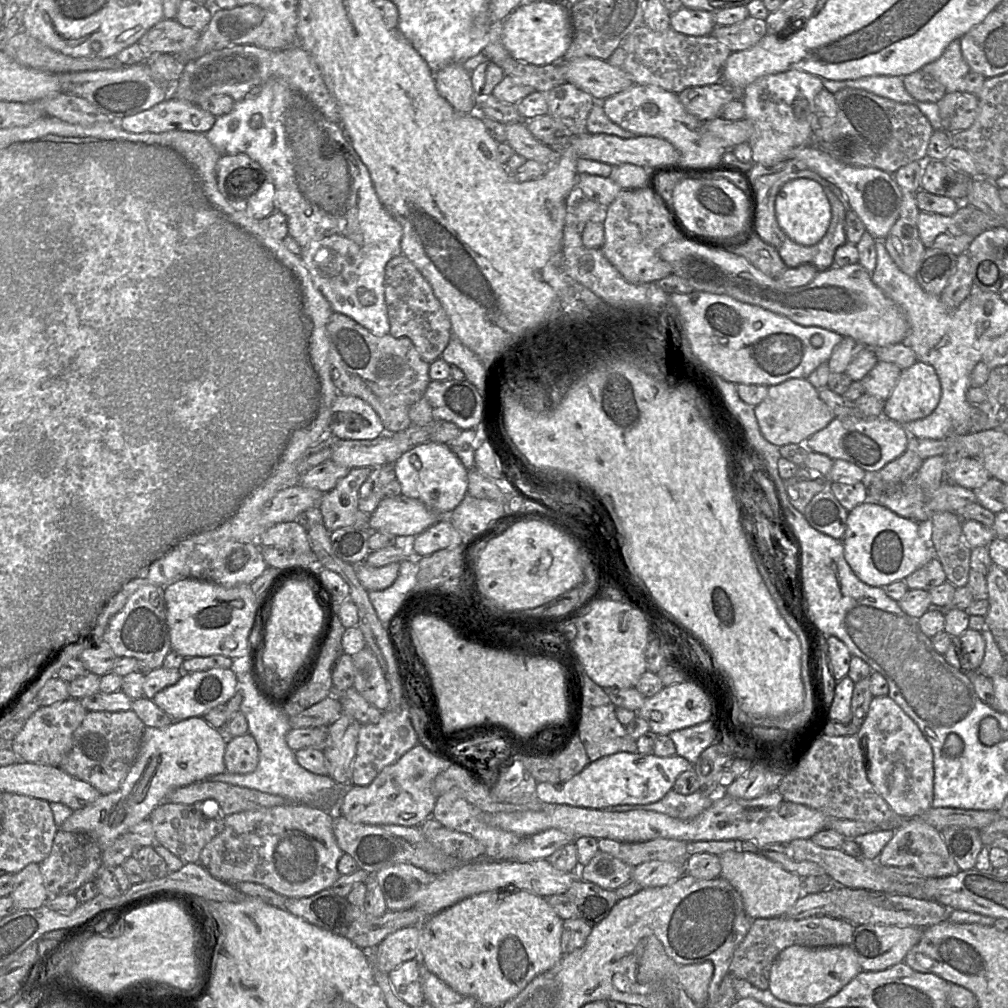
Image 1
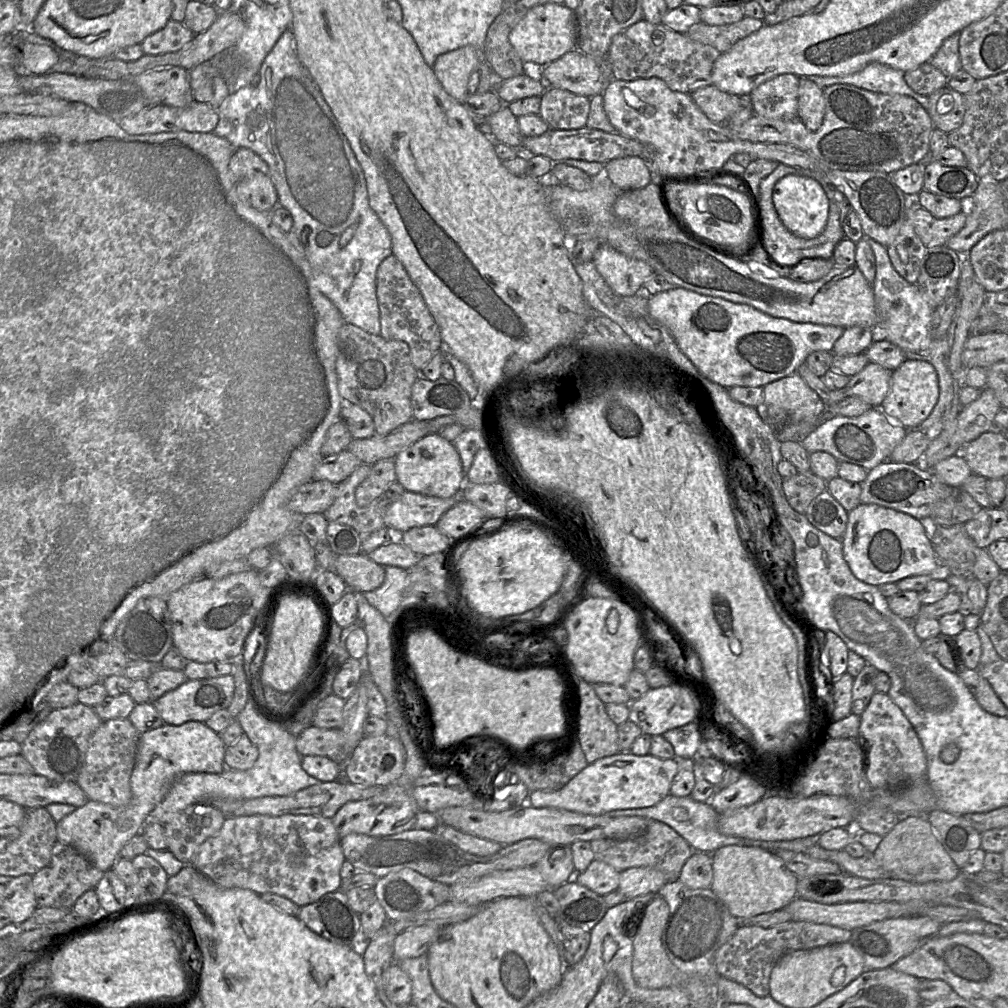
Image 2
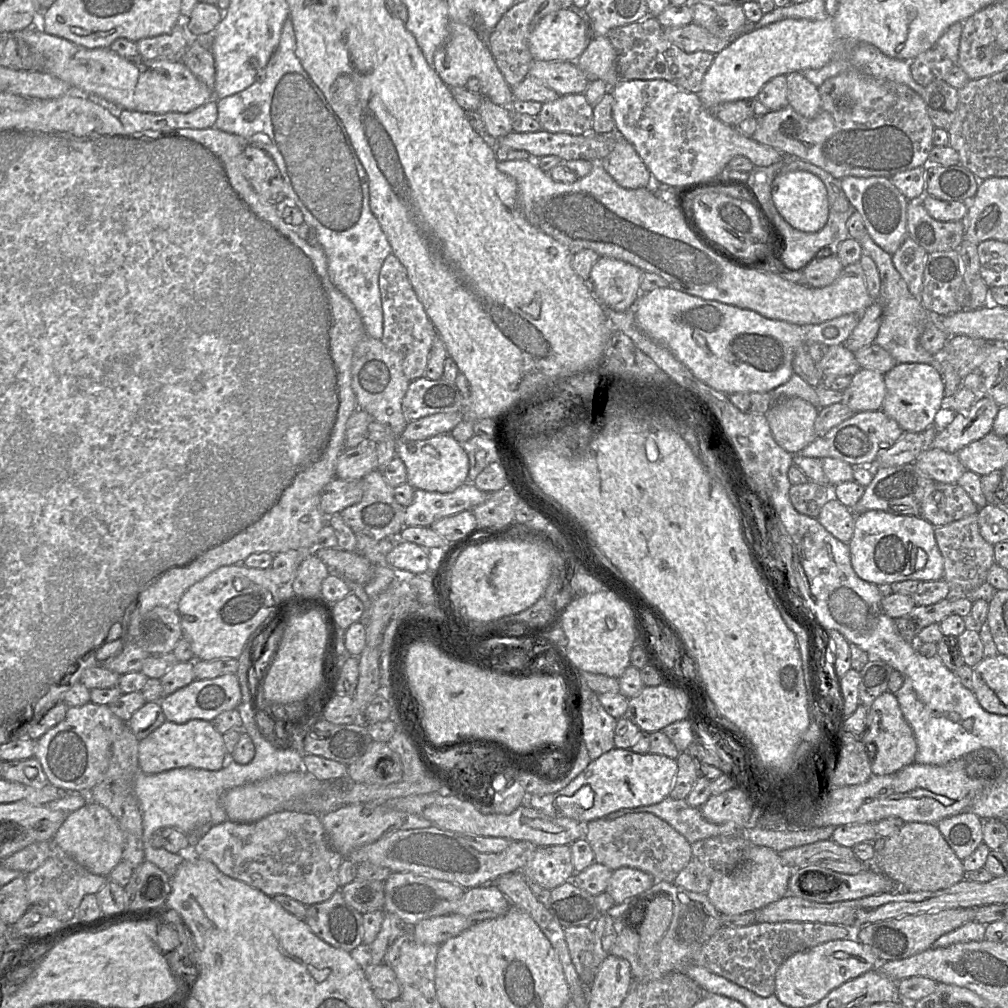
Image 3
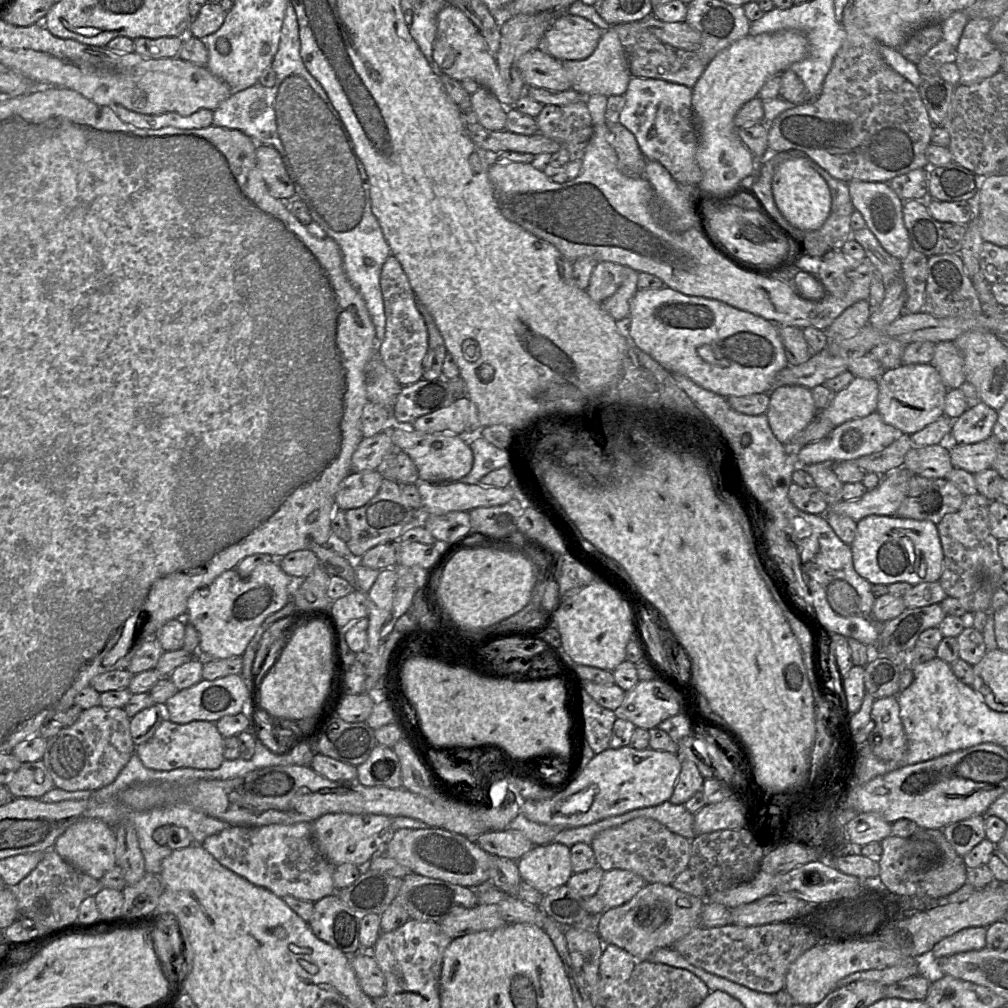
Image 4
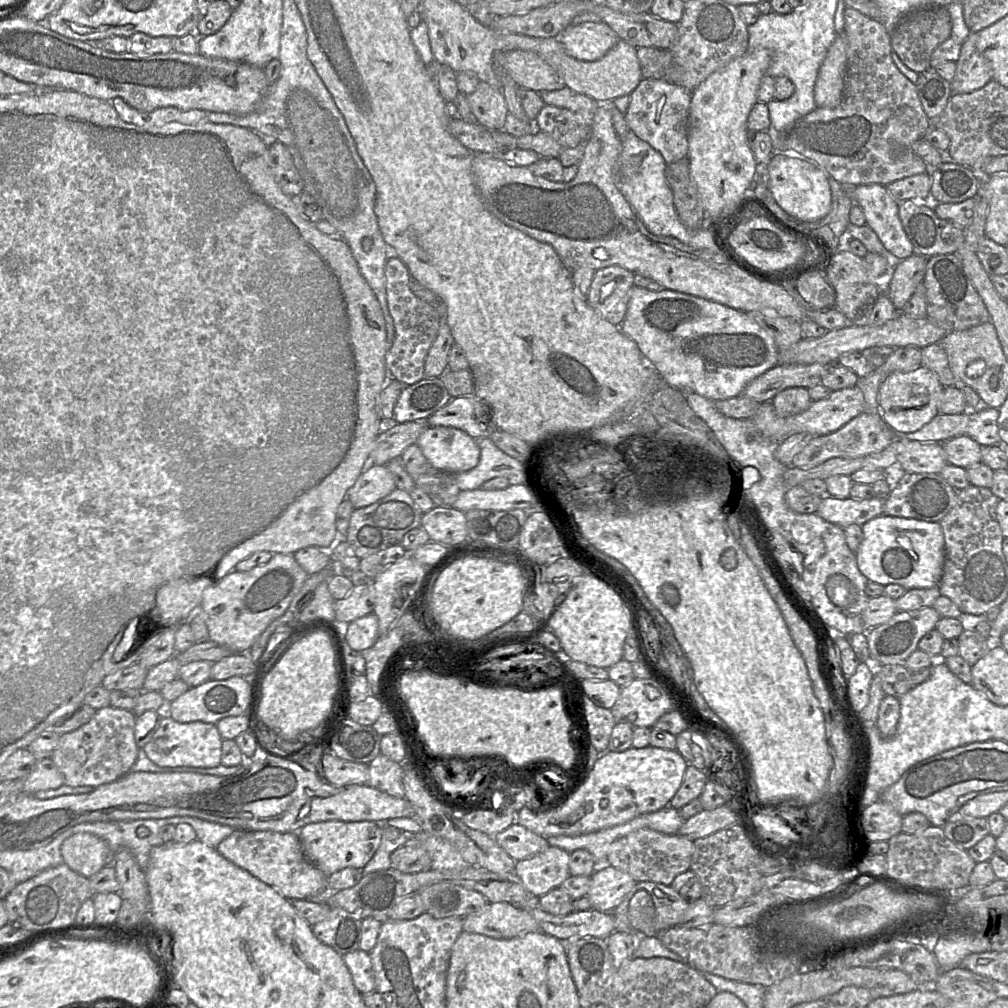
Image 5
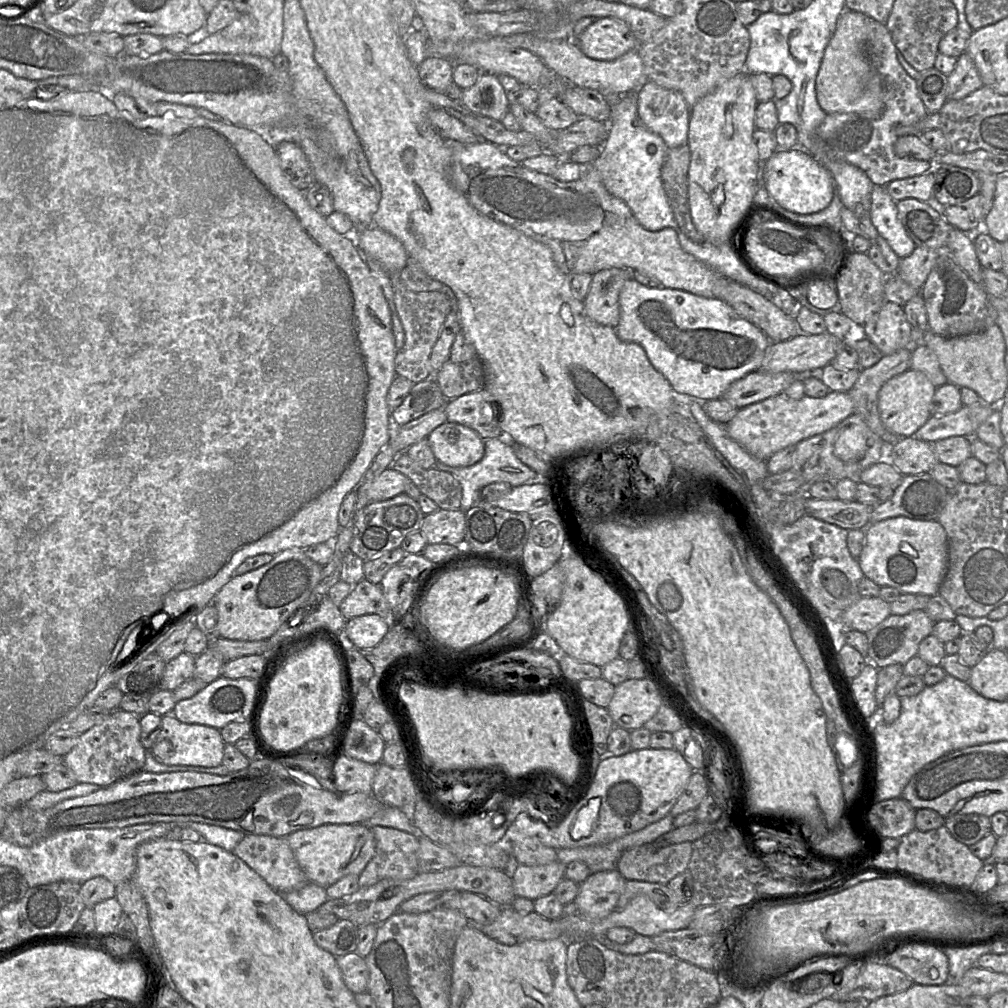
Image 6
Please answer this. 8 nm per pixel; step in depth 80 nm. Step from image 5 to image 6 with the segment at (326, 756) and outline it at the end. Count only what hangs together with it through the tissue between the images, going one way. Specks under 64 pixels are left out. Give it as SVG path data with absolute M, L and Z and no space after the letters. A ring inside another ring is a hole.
M341 755L333 765L334 785L338 793L372 794L377 765Z

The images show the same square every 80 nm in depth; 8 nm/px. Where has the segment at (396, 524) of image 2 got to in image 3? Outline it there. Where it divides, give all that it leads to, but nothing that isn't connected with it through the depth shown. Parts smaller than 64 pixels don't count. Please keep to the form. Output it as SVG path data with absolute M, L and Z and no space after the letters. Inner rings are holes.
M467 482L452 492L440 493L415 489L413 502L406 507L405 526L431 526L434 522L485 502L491 492Z

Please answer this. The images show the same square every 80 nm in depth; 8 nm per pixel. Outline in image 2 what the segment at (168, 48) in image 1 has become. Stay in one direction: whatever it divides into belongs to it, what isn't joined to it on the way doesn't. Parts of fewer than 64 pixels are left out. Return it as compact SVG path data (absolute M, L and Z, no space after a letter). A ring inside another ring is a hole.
M170 19L163 29L146 37L141 47L146 55L177 52L188 45L194 37L195 34L182 22Z

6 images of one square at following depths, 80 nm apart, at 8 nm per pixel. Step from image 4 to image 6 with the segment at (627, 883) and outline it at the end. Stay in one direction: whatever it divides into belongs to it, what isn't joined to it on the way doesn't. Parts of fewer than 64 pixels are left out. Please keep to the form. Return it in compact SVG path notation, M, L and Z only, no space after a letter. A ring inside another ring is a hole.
M615 869L591 873L580 884L574 903L578 913L587 917L605 917L617 908L626 880Z

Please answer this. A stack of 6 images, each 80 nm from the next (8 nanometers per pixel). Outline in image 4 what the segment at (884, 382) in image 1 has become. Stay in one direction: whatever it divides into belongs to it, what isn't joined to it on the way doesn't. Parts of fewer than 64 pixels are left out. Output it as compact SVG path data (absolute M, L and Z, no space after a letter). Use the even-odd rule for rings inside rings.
M855 377L847 387L837 392L831 403L820 412L836 427L877 411L878 394L878 380Z

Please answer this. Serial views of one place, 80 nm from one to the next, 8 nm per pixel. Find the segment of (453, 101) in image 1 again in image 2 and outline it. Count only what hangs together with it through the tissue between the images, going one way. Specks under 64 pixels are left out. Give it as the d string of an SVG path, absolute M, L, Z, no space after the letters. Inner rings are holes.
M467 45L439 55L433 69L444 90L463 103L469 94L470 75L484 62L483 49Z

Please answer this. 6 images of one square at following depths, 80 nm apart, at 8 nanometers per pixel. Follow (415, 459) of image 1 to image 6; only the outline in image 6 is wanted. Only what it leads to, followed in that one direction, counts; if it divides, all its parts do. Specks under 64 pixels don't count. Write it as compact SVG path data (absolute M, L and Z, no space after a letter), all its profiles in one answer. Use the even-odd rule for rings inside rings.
M446 421L427 436L436 460L451 467L472 466L482 459L485 440L472 428Z

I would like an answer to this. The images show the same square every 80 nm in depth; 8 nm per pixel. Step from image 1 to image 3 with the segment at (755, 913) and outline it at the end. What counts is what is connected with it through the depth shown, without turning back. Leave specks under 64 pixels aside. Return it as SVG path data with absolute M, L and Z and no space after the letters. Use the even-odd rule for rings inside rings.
M753 845L745 849L740 863L733 871L712 879L706 894L721 914L737 915L757 911L787 895L792 870L778 852L765 846Z

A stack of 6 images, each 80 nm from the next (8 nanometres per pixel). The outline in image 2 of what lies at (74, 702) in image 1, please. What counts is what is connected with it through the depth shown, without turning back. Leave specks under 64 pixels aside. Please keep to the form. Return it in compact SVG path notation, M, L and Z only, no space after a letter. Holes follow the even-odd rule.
M79 701L72 706L55 709L21 743L21 755L38 775L55 782L76 781L84 764L89 740L101 723L93 708Z

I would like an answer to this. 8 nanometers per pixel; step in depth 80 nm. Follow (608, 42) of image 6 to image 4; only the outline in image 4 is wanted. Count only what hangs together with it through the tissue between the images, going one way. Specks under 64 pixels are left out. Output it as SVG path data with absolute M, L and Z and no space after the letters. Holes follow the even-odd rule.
M562 11L545 31L542 48L557 60L583 60L596 49L603 30L581 16Z

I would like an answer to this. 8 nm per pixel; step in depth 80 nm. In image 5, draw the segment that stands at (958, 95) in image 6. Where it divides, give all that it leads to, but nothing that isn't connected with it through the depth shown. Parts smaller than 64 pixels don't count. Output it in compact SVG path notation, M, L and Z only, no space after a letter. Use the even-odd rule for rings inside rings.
M971 32L963 41L956 65L952 94L973 92L993 79L990 62L977 49L976 32Z

